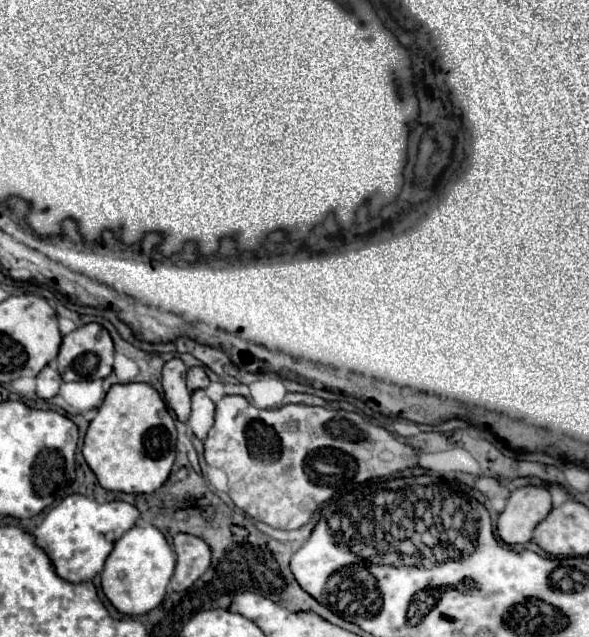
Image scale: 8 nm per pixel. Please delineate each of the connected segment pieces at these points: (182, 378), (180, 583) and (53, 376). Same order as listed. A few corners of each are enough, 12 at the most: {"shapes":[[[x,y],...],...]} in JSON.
{"shapes":[[[180,359],[162,369],[164,399],[184,423],[190,417],[188,367]],[[174,535],[178,555],[170,581],[184,591],[210,567],[212,549],[200,537]],[[52,365],[36,375],[36,393],[50,399],[58,393],[62,377]]]}

